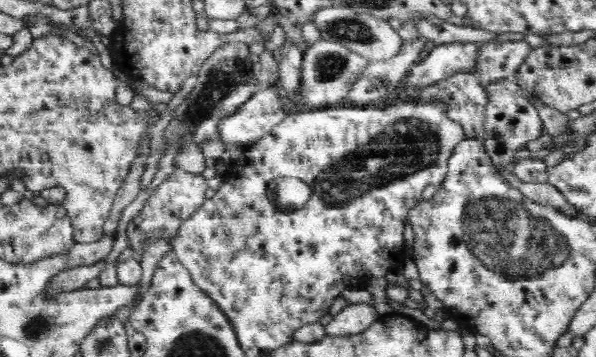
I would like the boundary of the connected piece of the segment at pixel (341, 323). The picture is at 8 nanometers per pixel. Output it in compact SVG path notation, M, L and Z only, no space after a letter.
M367 303L347 304L328 325L325 325L325 332L335 336L361 333L376 323L379 317L374 307Z

